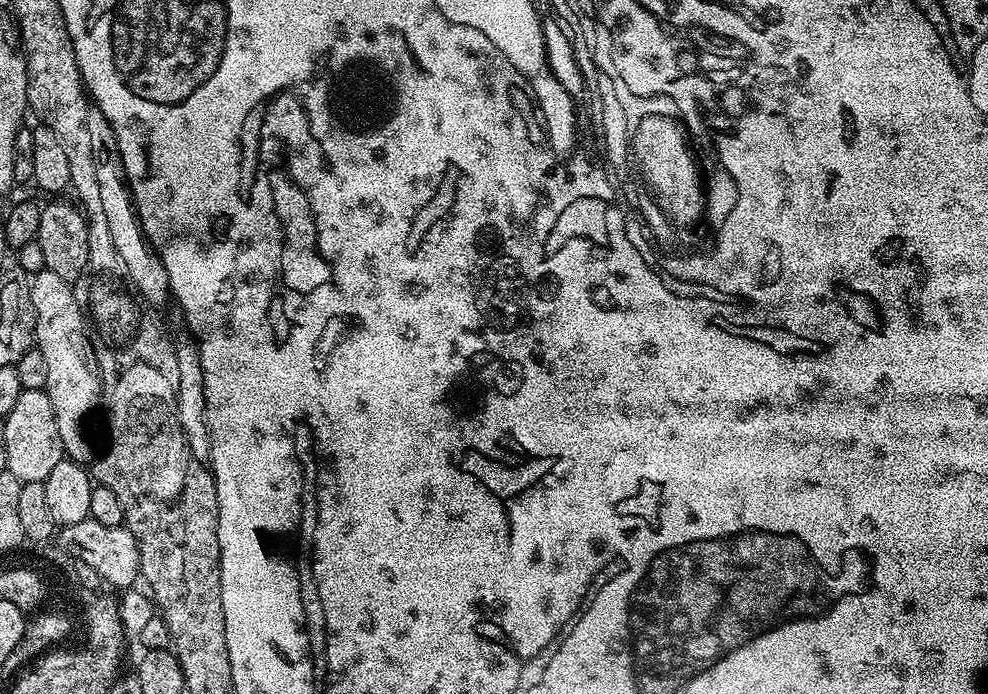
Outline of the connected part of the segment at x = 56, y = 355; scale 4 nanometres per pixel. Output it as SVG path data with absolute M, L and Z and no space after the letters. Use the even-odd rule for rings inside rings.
M41 270L31 277L32 297L34 298L34 314L36 315L35 347L42 350L42 358L46 358L46 391L54 406L54 414L58 422L58 434L62 438L62 446L67 459L77 462L88 462L93 459L92 444L88 441L88 419L97 415L101 407L100 370L96 363L93 338L86 323L86 312L81 301L76 301L72 293L73 285L69 281L58 278L58 274Z

